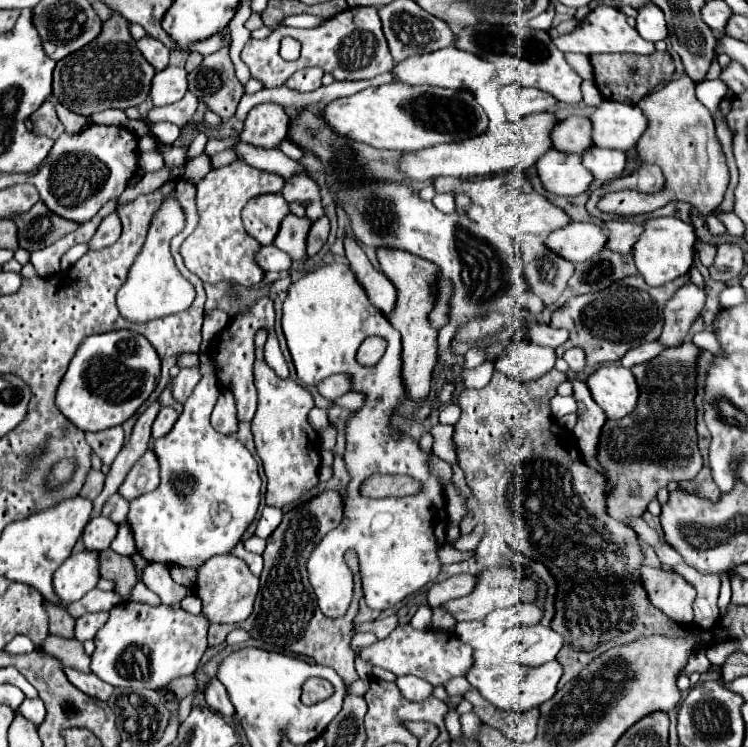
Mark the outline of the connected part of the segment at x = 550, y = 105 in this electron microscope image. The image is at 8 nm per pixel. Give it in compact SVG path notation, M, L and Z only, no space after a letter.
M519 83L507 85L501 91L501 103L507 109L509 121L517 121L531 113L543 113L553 111L557 105L557 99L541 89L529 89Z

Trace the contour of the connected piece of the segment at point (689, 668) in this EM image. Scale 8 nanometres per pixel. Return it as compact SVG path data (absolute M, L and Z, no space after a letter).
M701 649L701 651L695 651L691 657L689 657L689 661L687 661L687 665L685 665L685 669L683 671L679 671L679 675L691 675L693 671L699 671L699 673L703 673L703 671L707 671L707 667L709 667L711 663L709 663L709 659L705 657L705 651Z

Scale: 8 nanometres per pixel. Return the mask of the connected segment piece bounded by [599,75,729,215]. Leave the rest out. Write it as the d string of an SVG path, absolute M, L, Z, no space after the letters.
M687 75L677 81L669 81L663 89L647 95L637 105L649 119L649 127L637 143L637 153L645 163L661 167L665 189L655 195L625 195L625 191L607 193L599 201L599 209L617 215L637 215L655 211L663 207L663 203L677 199L693 205L699 213L711 213L723 201L723 193L729 185L729 169L715 137L713 117L695 97L695 81Z

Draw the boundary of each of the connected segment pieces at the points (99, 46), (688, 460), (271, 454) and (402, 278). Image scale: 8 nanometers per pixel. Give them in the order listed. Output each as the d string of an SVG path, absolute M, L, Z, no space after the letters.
M115 13L109 21L103 23L103 31L99 33L99 37L93 43L89 43L81 51L75 51L73 55L61 59L55 65L55 71L53 71L53 97L57 97L57 101L61 105L65 105L69 111L73 111L77 115L83 115L83 117L91 117L93 113L99 113L99 111L105 111L105 109L137 107L147 99L153 75L155 75L155 69L143 59L141 51L137 49L135 41L131 39L129 23L121 15Z
M669 347L657 359L651 359L649 363L641 363L633 367L633 375L637 379L637 385L641 389L637 409L615 421L607 421L601 433L599 443L599 459L607 465L609 479L615 485L615 491L607 493L607 511L613 519L627 521L629 517L643 515L647 511L647 505L651 499L655 499L657 491L665 487L669 481L689 481L693 479L699 469L703 467L703 457L697 447L697 431L695 431L695 387L697 387L697 359L701 349L699 347Z
M257 331L255 335L255 387L259 393L259 407L253 417L251 429L257 445L257 453L263 461L267 475L267 505L285 507L295 503L305 491L317 485L319 469L319 451L321 439L319 433L309 425L307 415L315 407L313 395L291 379L281 379L263 359L263 345L267 341L267 331Z
M379 249L377 259L379 259L383 275L397 289L395 309L389 315L385 315L385 319L389 319L393 329L397 329L401 333L401 361L403 361L401 379L405 381L405 387L407 387L407 399L421 403L429 395L431 373L437 363L437 331L429 325L427 315L433 309L435 297L429 293L429 289L433 287L439 267L417 255L411 255L407 251L399 251L399 249Z

